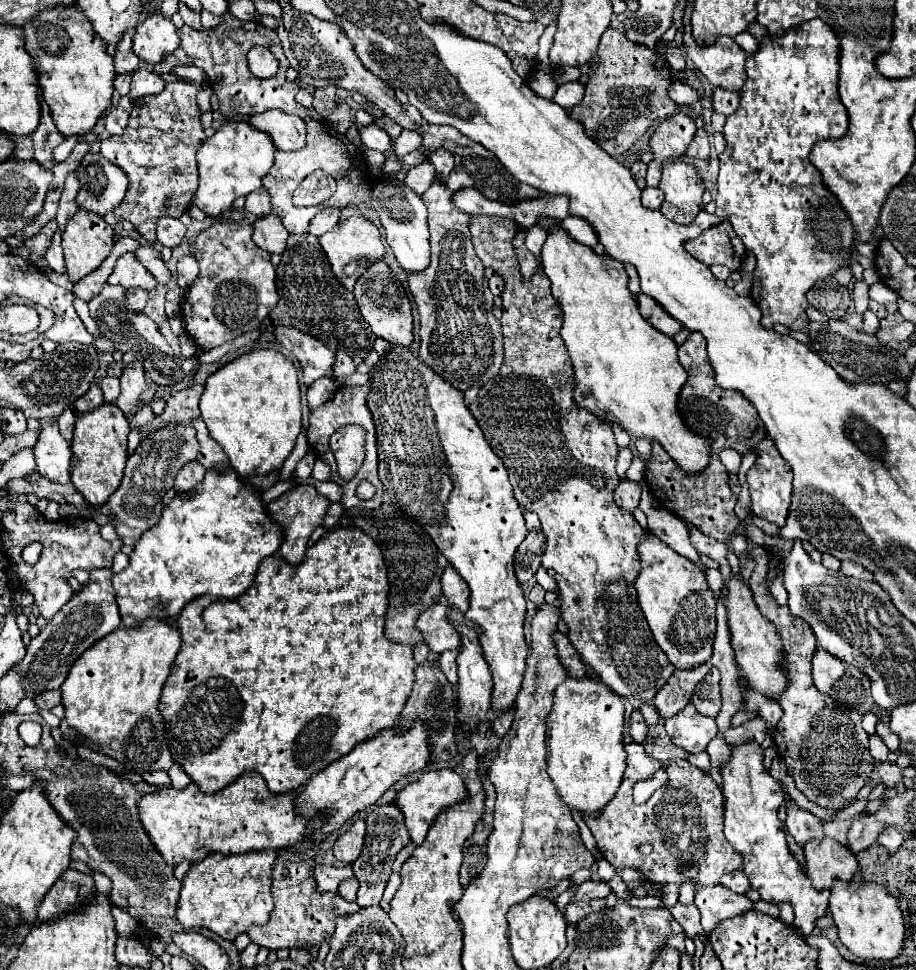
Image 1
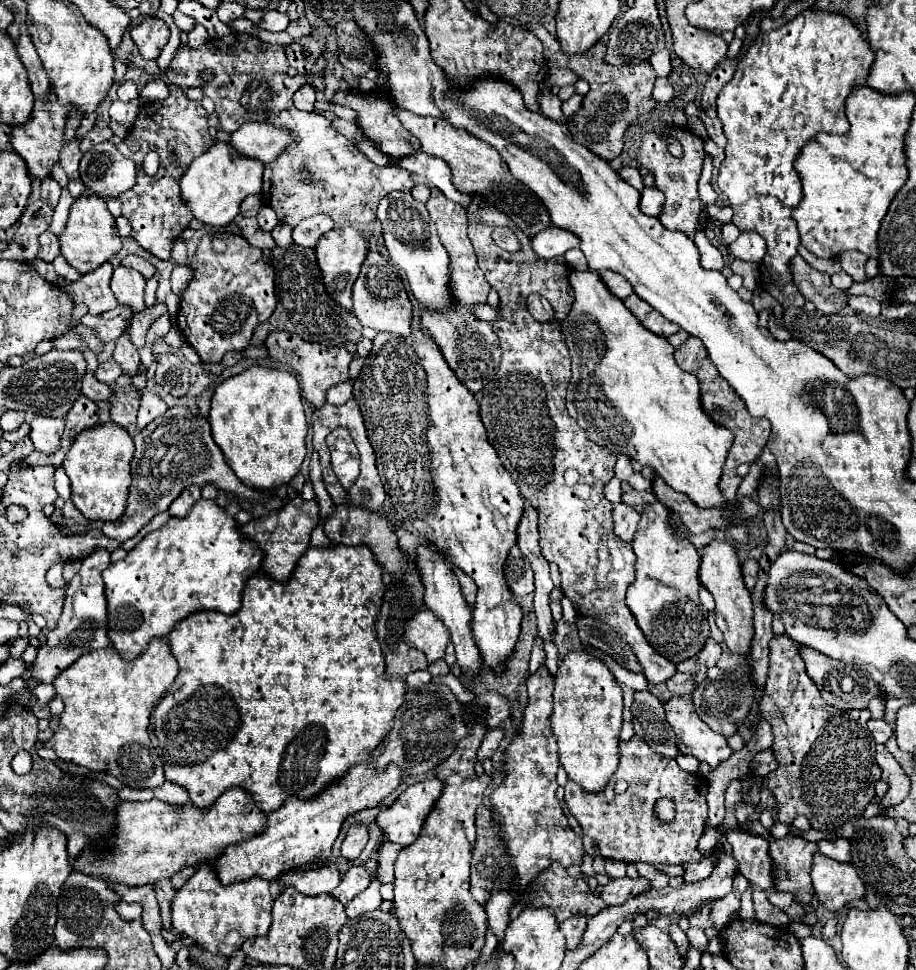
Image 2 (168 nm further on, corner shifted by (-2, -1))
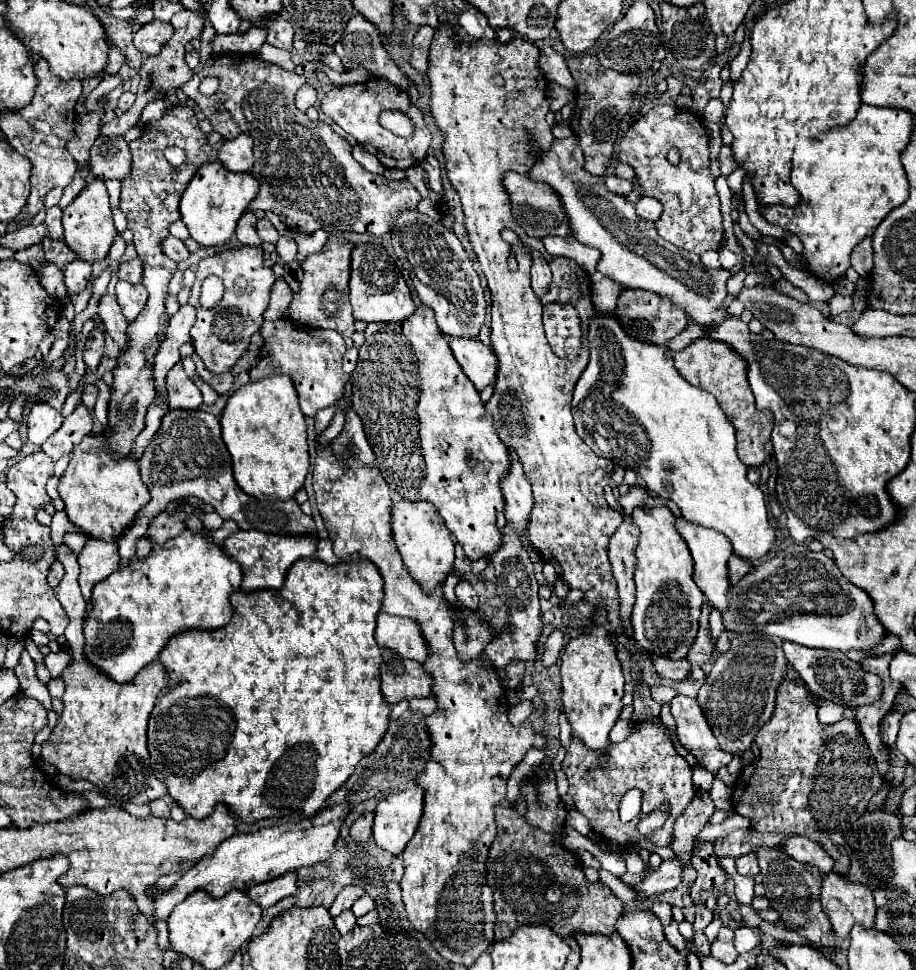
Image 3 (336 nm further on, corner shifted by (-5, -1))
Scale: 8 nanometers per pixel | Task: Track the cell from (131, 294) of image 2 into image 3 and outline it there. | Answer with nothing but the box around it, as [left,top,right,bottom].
[117,281,147,321]

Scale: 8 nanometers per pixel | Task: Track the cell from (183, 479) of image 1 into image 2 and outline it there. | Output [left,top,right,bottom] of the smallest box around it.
[168,487,200,517]

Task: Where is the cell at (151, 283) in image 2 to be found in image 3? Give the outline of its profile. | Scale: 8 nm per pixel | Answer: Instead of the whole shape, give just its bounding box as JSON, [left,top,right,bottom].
[99,295,129,349]

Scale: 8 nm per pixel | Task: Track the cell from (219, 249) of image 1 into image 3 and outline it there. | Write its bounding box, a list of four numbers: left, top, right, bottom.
[189,245,275,373]

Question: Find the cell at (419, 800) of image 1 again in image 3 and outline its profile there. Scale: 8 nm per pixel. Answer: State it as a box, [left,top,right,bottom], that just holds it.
[373,785,423,855]

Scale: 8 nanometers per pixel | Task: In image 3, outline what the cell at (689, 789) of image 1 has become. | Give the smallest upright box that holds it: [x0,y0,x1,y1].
[563,723,697,847]

